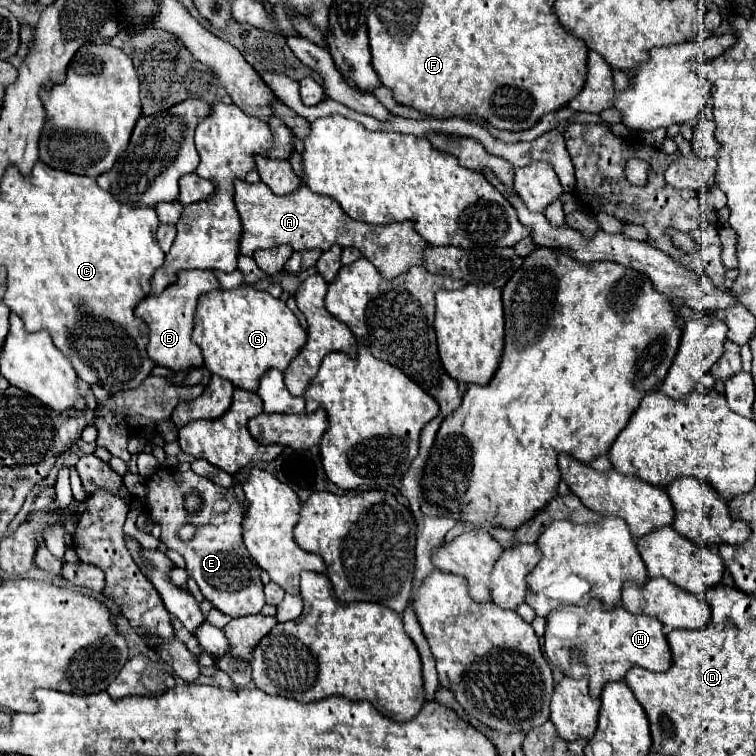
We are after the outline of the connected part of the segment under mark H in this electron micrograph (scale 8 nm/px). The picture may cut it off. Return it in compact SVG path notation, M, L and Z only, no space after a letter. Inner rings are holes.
M591 599L585 607L565 605L551 611L545 625L545 653L563 675L587 679L591 697L599 697L605 683L623 679L635 665L649 671L667 671L671 665L671 651L657 617L635 615L621 603L605 609L599 599Z

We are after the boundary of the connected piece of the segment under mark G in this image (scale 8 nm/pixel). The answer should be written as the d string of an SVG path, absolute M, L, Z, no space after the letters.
M243 283L235 289L213 289L200 296L191 339L201 347L205 357L205 367L213 375L229 379L235 387L255 391L261 375L267 369L275 367L283 371L287 363L291 363L291 359L299 353L299 349L307 341L307 333L299 325L299 319L293 315L293 311L285 305L285 301L275 299L269 291L259 291Z

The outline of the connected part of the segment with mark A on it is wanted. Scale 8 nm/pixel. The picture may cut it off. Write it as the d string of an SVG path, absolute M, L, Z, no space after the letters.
M237 179L235 187L235 207L243 223L243 235L239 241L241 255L251 257L257 249L267 249L275 245L293 245L295 251L315 247L325 251L337 243L341 247L357 247L363 257L381 271L385 279L401 275L411 265L421 265L421 249L427 245L427 241L413 229L411 221L387 225L353 221L347 213L343 213L341 205L335 199L313 193L307 185L301 185L297 191L283 197L275 195L263 181L247 183Z

